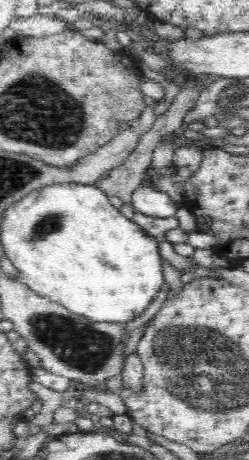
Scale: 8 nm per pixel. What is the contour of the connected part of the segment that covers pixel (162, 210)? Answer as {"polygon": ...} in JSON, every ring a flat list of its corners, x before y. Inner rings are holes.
{"polygon":[[149,182,133,191,132,205,135,212,165,219,175,217,181,207,167,193,156,189]]}

